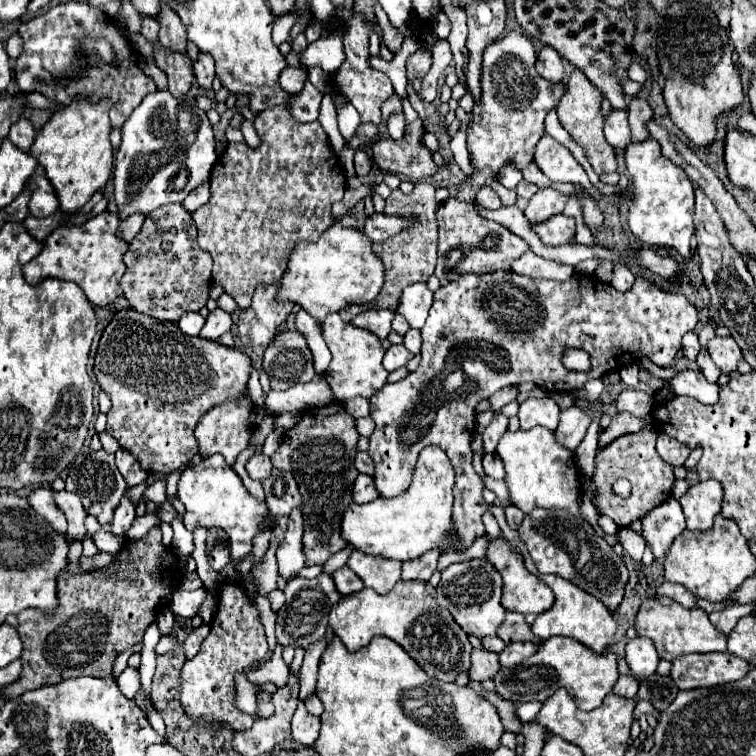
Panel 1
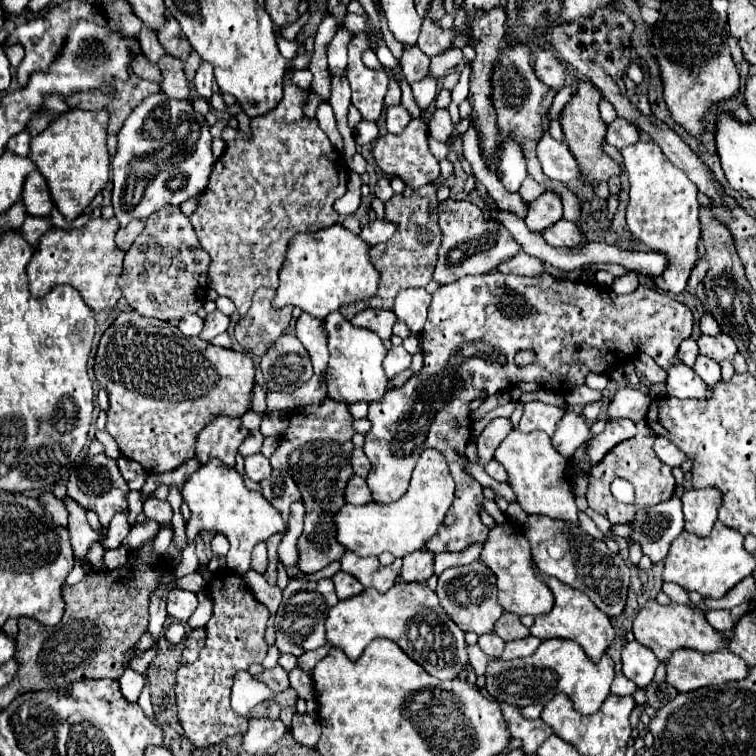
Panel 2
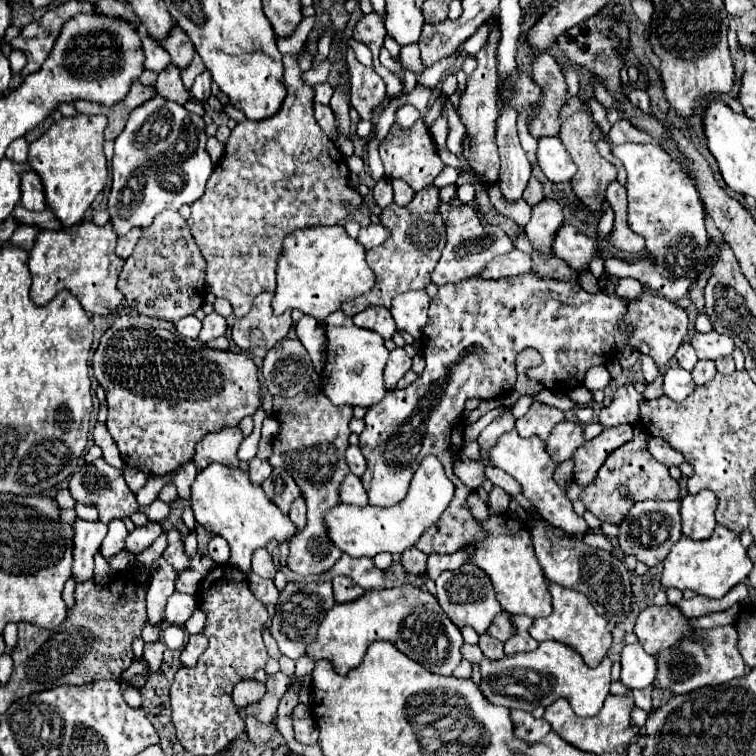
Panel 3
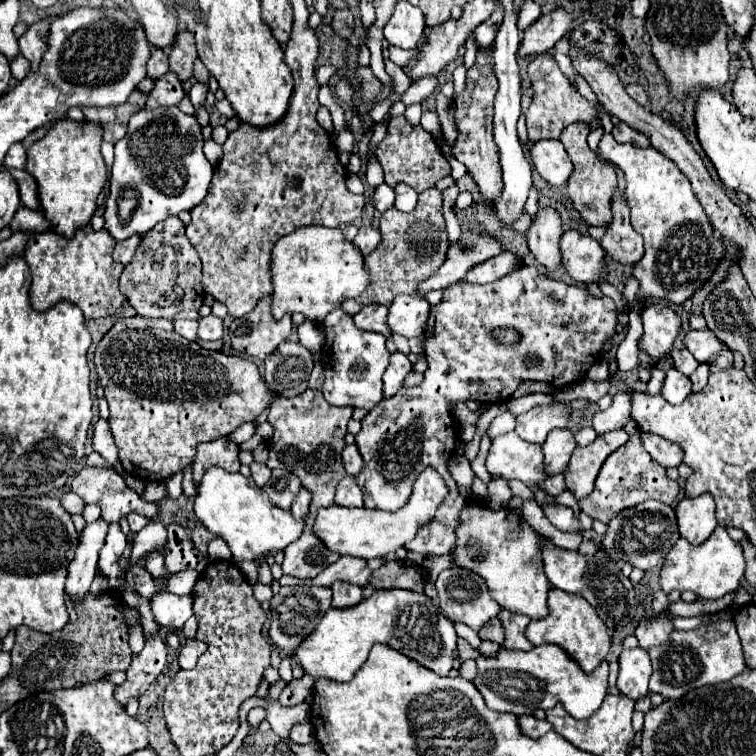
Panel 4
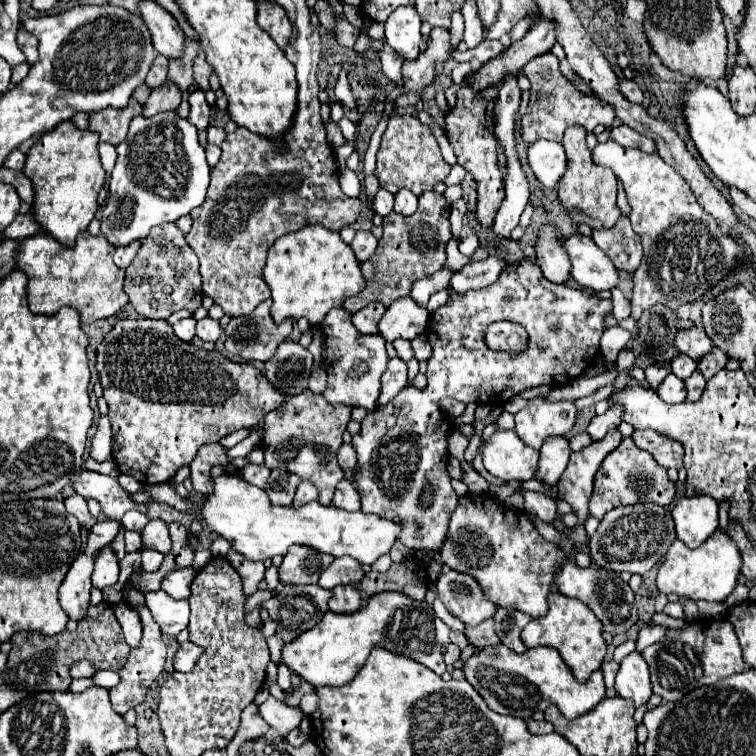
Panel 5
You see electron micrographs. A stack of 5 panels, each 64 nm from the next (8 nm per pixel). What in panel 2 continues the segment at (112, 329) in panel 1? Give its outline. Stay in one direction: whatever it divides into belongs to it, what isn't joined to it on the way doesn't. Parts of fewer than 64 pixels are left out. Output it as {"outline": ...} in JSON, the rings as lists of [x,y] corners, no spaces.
{"outline":[[[122,312],[102,334],[94,376],[108,392],[110,410],[106,430],[118,442],[120,452],[144,466],[146,472],[170,472],[194,458],[196,434],[216,414],[242,416],[250,410],[250,392],[254,384],[254,364],[244,352],[218,348],[202,338],[184,336],[174,322],[144,318],[138,312]]]}

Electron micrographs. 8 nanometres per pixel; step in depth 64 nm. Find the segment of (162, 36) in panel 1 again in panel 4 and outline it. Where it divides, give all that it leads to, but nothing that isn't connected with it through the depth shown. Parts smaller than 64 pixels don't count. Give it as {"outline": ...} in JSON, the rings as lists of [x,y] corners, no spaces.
{"outline":[[[180,30],[176,34],[176,40],[174,40],[168,56],[170,56],[170,70],[176,72],[182,82],[188,80],[192,76],[192,64],[198,56],[192,34],[186,30]]]}

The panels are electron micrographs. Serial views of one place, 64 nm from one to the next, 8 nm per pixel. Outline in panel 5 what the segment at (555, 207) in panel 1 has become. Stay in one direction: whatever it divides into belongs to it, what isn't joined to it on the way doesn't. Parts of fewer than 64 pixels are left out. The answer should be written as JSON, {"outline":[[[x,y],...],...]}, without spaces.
{"outline":[[[554,222],[544,224],[538,230],[534,250],[536,250],[536,264],[542,268],[542,274],[548,280],[564,284],[570,278],[570,260],[562,248],[562,242],[558,238],[558,228]]]}

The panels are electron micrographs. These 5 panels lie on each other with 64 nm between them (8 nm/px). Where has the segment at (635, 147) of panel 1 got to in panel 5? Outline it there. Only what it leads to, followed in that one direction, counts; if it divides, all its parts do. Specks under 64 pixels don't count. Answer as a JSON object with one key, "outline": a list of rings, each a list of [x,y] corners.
{"outline":[[[606,140],[592,150],[592,158],[596,164],[612,168],[618,180],[622,180],[632,208],[632,228],[642,238],[644,258],[634,272],[630,314],[636,322],[640,314],[654,304],[676,310],[686,302],[698,300],[736,266],[738,258],[742,258],[744,252],[734,238],[724,234],[716,220],[700,208],[688,182],[670,164],[660,160],[660,156]]]}

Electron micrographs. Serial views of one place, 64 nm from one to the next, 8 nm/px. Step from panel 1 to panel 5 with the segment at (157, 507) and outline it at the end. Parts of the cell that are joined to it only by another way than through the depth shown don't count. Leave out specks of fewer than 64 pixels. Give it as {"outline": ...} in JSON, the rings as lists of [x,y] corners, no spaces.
{"outline":[[[82,470],[80,476],[74,480],[74,492],[80,494],[82,498],[94,498],[100,502],[100,508],[102,512],[106,514],[106,518],[110,520],[122,520],[122,516],[128,512],[128,510],[138,510],[142,514],[148,514],[148,508],[144,504],[138,504],[130,498],[130,492],[126,492],[120,484],[118,484],[118,478],[114,476],[106,476],[106,474],[100,474],[100,472],[92,472],[92,470]]]}

